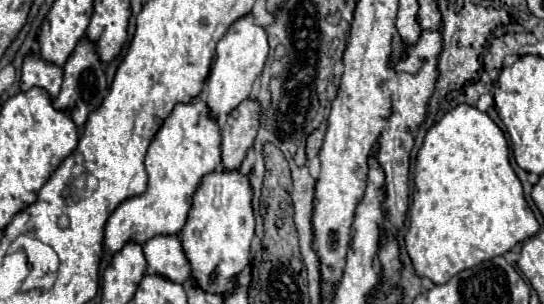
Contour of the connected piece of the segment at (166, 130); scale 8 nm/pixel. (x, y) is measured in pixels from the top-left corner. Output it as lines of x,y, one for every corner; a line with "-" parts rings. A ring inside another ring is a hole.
195,96
189,102
181,102
163,120
153,142
149,144
145,158
149,186
143,194
121,202
105,224
105,248
115,254
127,242
147,242
157,234
177,234
191,208
191,196
199,186
199,180
221,166
221,130
219,122
211,116
203,96

